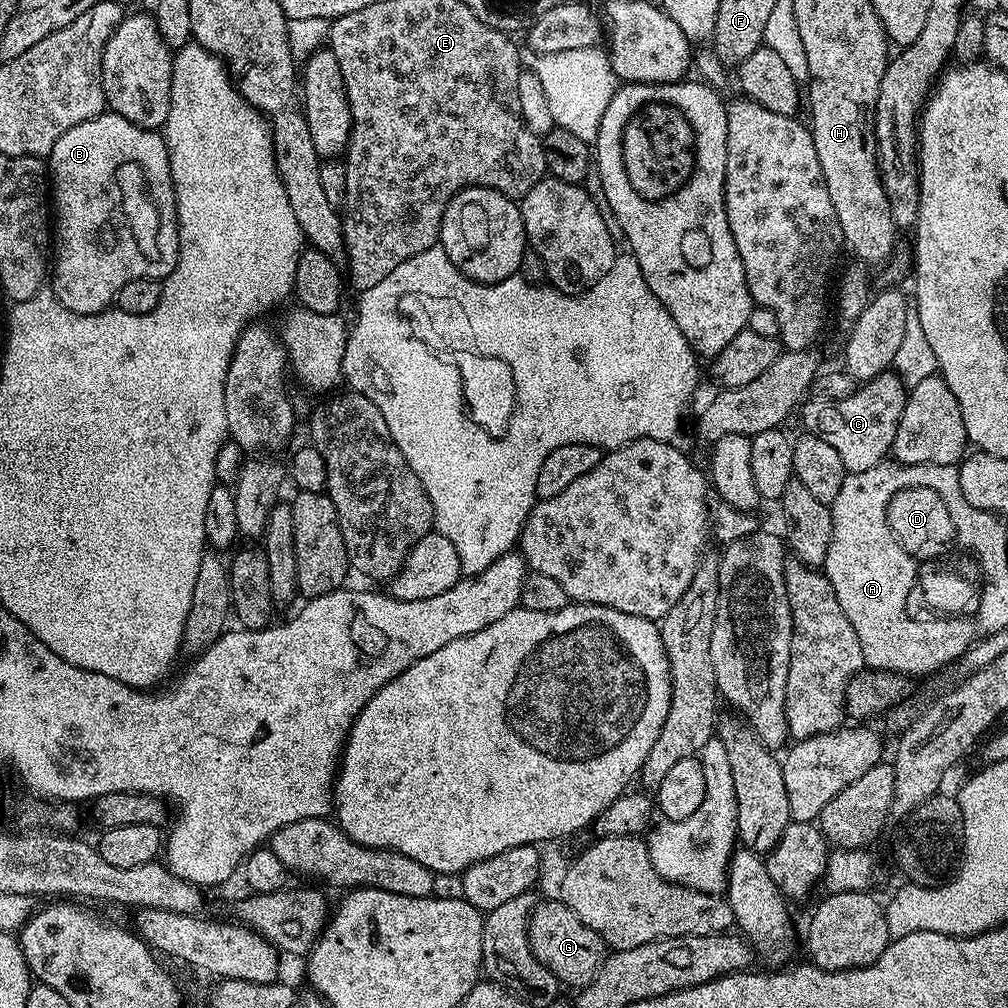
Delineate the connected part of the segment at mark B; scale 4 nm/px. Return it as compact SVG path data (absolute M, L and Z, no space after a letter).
M105 110L100 115L86 122L78 122L78 126L66 130L58 142L54 142L51 152L46 157L46 167L50 173L50 200L54 205L54 259L50 264L50 281L53 294L66 310L74 310L74 314L98 314L111 309L114 301L124 288L138 278L163 281L171 274L180 260L180 239L178 238L178 218L176 217L176 195L174 182L170 174L170 158L163 135L150 128L139 128L134 122L126 122L116 112Z

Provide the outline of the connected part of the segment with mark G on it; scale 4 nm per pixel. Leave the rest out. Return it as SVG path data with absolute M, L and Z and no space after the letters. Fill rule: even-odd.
M559 898L552 900L541 899L536 909L532 911L532 918L528 922L528 941L533 954L552 971L561 985L572 987L572 990L585 988L604 963L606 945L604 940L570 906L566 906Z

